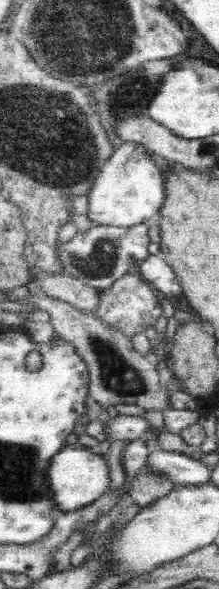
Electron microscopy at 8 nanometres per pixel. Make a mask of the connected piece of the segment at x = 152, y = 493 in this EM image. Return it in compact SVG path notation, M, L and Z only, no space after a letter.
M143 469L138 473L140 478L132 483L132 489L130 489L130 497L133 501L140 504L140 507L148 507L154 505L159 499L162 499L164 495L168 495L170 491L175 489L175 484L170 479L164 477L158 477L158 475L152 475L151 473L143 473Z

